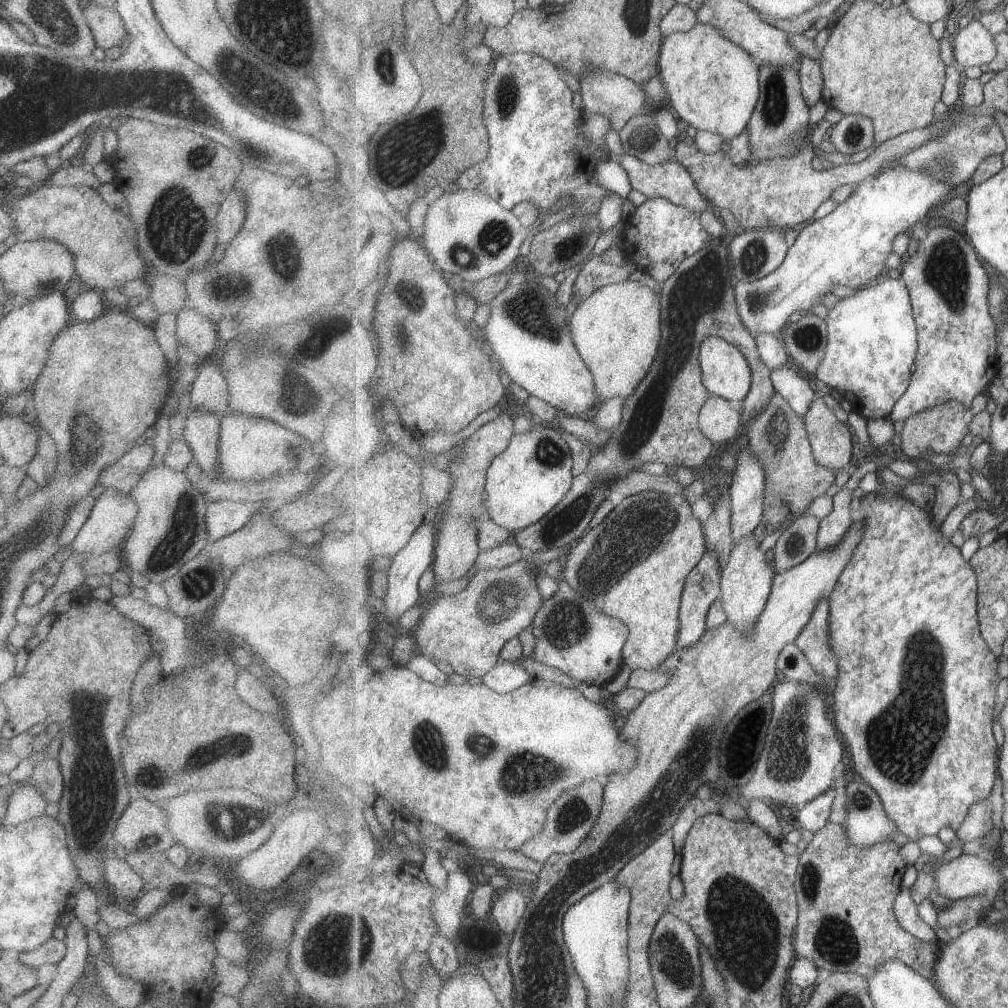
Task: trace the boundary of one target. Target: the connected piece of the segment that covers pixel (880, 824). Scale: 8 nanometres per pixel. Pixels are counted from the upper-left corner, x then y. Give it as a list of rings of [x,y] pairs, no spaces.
[[[865,781],[846,785],[846,810],[847,838],[861,850],[887,842],[899,831],[897,823],[889,818],[881,796]]]

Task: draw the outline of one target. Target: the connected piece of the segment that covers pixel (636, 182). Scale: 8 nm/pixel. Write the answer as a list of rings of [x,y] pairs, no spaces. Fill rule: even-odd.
[[[627,153],[619,154],[614,159],[627,170],[632,182],[632,188],[646,195],[647,198],[667,198],[667,200],[674,202],[677,206],[682,206],[688,208],[691,212],[699,212],[701,214],[713,207],[714,213],[716,213],[716,208],[699,192],[694,175],[678,160],[665,162],[665,164],[650,165]]]

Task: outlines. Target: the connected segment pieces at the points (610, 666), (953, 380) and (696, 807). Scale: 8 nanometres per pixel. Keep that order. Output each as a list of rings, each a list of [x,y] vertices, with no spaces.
[[[564,578],[559,581],[559,590],[539,608],[533,621],[536,638],[533,659],[543,668],[558,668],[559,671],[581,682],[601,687],[611,682],[623,670],[623,648],[630,630],[620,620],[605,616],[593,600],[587,600]]]
[[[947,226],[918,231],[918,253],[905,257],[900,278],[907,284],[918,326],[918,357],[910,388],[897,402],[889,415],[893,421],[907,422],[911,416],[941,406],[945,402],[959,401],[971,408],[975,398],[991,386],[1000,374],[997,357],[996,320],[990,311],[991,277],[974,246],[957,230]]]
[[[714,795],[709,800],[699,800],[697,796],[684,806],[673,826],[673,842],[675,842],[676,849],[679,854],[683,856],[683,847],[685,846],[685,841],[693,825],[701,818],[709,813],[720,814],[721,806],[719,806],[719,798]]]

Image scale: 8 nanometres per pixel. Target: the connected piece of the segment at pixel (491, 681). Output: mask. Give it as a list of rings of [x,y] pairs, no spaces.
[[[500,660],[482,676],[482,682],[499,693],[508,693],[525,686],[534,677],[526,661]]]

